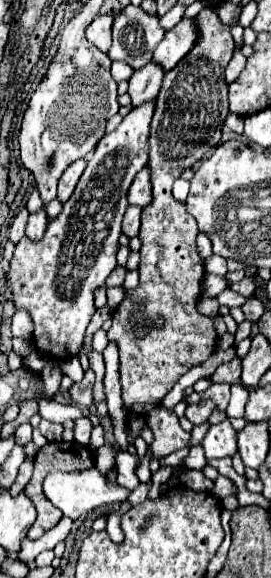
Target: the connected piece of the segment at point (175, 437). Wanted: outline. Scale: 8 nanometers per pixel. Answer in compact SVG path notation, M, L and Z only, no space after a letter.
M157 406L157 410L151 410L145 416L145 422L153 430L153 442L149 446L151 460L159 460L179 448L185 448L189 442L189 434L179 426L179 418L173 410L167 410L163 406Z

